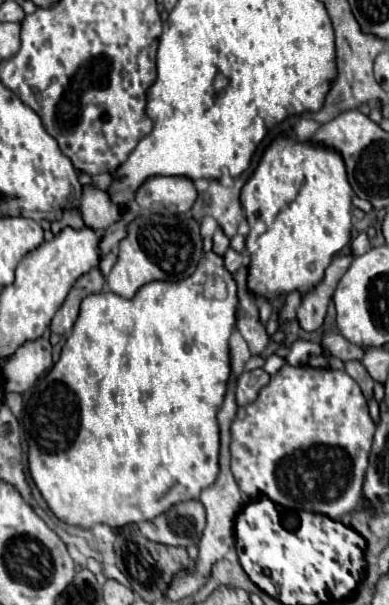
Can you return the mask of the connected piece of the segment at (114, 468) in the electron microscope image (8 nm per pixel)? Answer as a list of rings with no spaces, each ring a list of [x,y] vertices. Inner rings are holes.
[[[206,252],[202,260],[198,262],[198,268],[192,276],[178,280],[178,282],[166,282],[166,280],[154,280],[144,284],[134,298],[126,300],[114,292],[100,292],[90,294],[82,300],[80,316],[74,324],[72,334],[68,336],[60,360],[54,364],[54,368],[36,384],[34,394],[30,396],[26,408],[24,408],[24,432],[30,446],[28,462],[30,462],[30,474],[38,490],[42,492],[44,500],[48,502],[50,510],[72,526],[92,528],[94,524],[108,524],[112,528],[126,526],[138,520],[152,520],[152,516],[158,516],[160,512],[166,512],[172,504],[180,500],[192,500],[198,498],[204,488],[208,488],[216,476],[218,476],[218,450],[220,450],[220,432],[218,432],[218,420],[216,414],[224,402],[228,378],[230,378],[230,350],[228,350],[228,338],[236,326],[236,308],[238,308],[238,290],[234,276],[224,268],[224,258]],[[208,276],[220,276],[224,278],[228,286],[226,300],[208,300],[202,294],[202,286]]]

